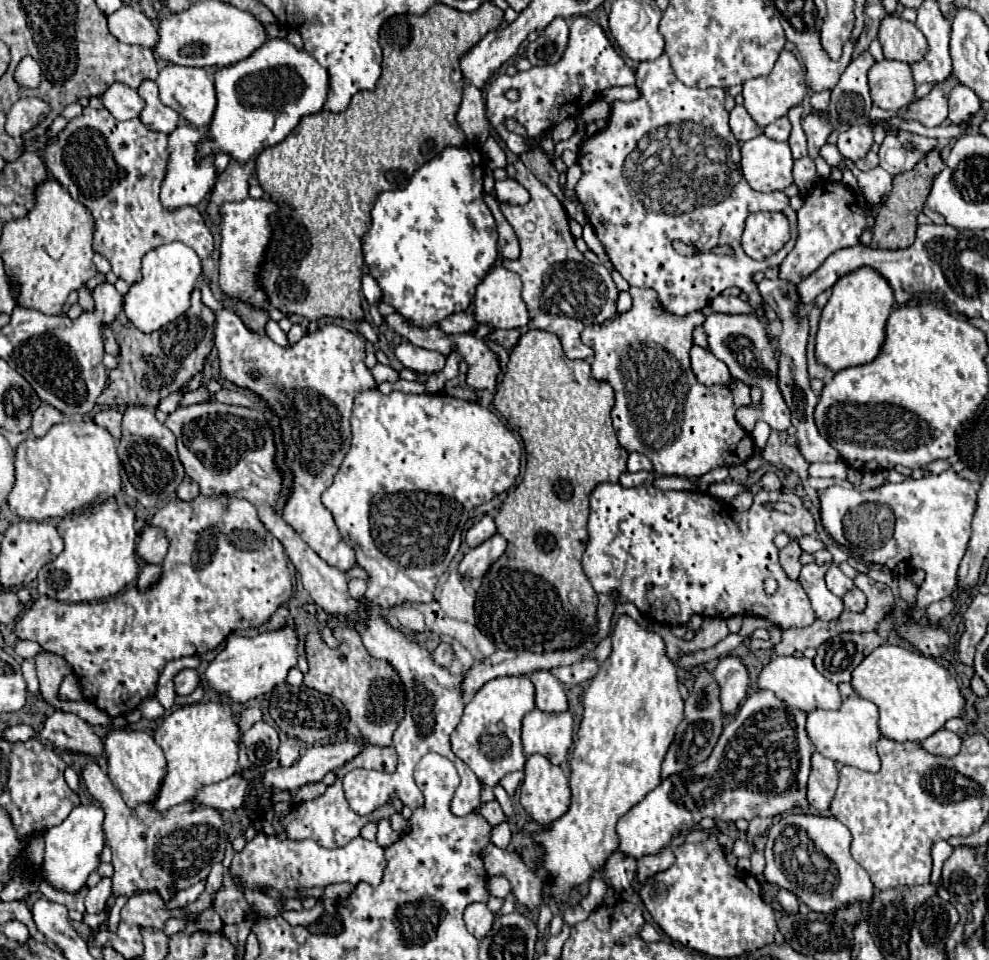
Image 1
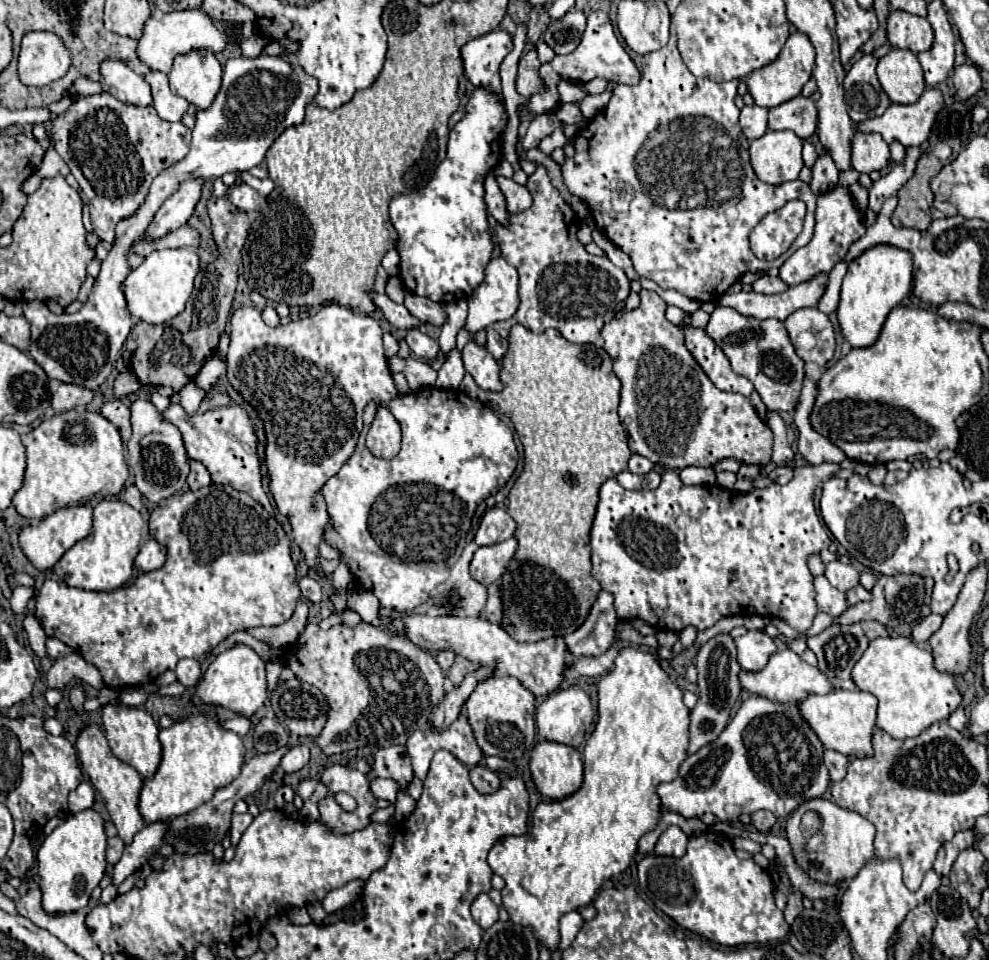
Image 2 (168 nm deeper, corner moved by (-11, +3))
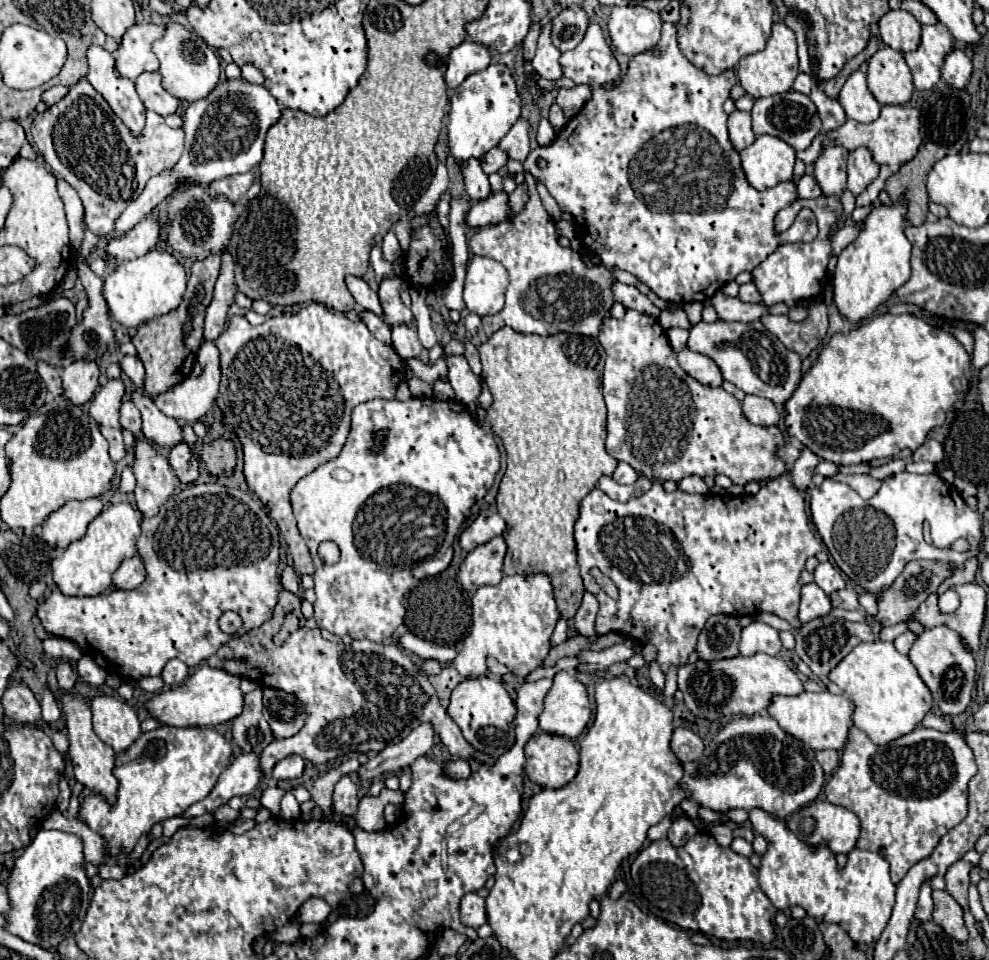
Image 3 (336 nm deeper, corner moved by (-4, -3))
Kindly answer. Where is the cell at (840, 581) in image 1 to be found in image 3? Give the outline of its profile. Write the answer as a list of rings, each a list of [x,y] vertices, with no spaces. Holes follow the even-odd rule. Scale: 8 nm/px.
[[[821,562],[821,564],[815,568],[813,578],[815,578],[815,584],[817,584],[819,588],[823,588],[827,594],[845,588],[843,572],[841,572],[837,566],[833,566],[831,562]]]

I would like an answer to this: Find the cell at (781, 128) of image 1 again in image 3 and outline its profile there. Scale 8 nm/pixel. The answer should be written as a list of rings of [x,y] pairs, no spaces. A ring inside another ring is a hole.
[[[795,90],[783,92],[779,96],[767,96],[763,100],[755,100],[753,110],[751,110],[751,120],[753,120],[755,136],[763,136],[763,134],[777,136],[789,146],[793,146],[795,150],[809,148],[813,138],[821,132],[821,120],[819,120],[815,104],[811,102],[809,96]]]

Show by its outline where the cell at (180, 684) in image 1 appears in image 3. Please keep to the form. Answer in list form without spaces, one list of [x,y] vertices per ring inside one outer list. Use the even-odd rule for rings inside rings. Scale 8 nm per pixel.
[[[169,660],[161,672],[161,678],[167,686],[179,686],[185,682],[185,678],[189,676],[189,668],[187,664],[183,664],[181,660]]]

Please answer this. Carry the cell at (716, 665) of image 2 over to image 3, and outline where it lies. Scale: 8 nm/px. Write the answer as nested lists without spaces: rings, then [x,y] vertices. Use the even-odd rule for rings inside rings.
[[[715,614],[707,620],[699,634],[697,652],[703,660],[713,658],[733,658],[739,654],[741,626],[737,616]]]

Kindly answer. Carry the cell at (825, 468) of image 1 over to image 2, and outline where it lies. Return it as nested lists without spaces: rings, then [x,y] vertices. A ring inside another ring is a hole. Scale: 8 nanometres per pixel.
[[[824,462],[820,466],[812,466],[812,464],[804,464],[794,468],[794,478],[784,484],[770,484],[768,488],[762,490],[754,490],[750,494],[740,494],[736,490],[726,490],[722,486],[686,486],[680,478],[678,472],[674,470],[666,470],[662,474],[662,482],[656,490],[626,490],[622,488],[616,478],[610,478],[602,484],[600,488],[600,502],[598,502],[598,510],[596,510],[596,518],[594,518],[594,526],[590,532],[590,548],[592,548],[592,576],[600,582],[600,586],[606,592],[612,592],[614,596],[614,608],[620,620],[626,618],[642,618],[646,620],[652,628],[656,630],[672,630],[672,632],[680,632],[686,626],[696,626],[698,630],[706,630],[712,628],[720,618],[724,616],[774,616],[784,620],[786,624],[790,624],[794,630],[804,632],[812,626],[814,616],[818,614],[818,606],[816,606],[816,598],[814,598],[814,584],[812,584],[812,574],[808,570],[808,556],[816,554],[824,548],[830,546],[830,536],[826,532],[826,528],[822,526],[816,508],[814,508],[814,500],[812,494],[816,490],[816,486],[820,486],[824,480],[834,478],[834,474],[838,474],[840,464],[832,464],[832,462]]]

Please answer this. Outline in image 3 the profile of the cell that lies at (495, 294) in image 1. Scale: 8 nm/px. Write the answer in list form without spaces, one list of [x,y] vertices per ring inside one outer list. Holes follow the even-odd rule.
[[[473,256],[467,262],[463,290],[467,310],[475,312],[477,316],[497,314],[503,308],[507,284],[509,284],[507,270],[497,260]]]

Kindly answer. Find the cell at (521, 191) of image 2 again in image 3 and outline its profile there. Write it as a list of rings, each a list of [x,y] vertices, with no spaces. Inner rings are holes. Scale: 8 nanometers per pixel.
[[[499,192],[499,194],[489,196],[487,200],[475,202],[465,216],[465,224],[467,228],[485,228],[485,226],[499,224],[507,218],[509,218],[507,194]]]

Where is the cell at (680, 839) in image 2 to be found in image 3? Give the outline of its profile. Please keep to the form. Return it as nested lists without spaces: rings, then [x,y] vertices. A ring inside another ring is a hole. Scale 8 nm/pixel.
[[[681,816],[681,818],[675,818],[671,828],[669,828],[669,840],[673,846],[683,846],[691,836],[695,836],[699,830],[695,826],[695,822],[687,816]]]

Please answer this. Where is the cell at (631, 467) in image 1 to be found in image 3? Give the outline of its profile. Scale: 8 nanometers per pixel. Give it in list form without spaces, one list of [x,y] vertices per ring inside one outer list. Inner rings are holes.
[[[619,462],[617,470],[613,472],[613,480],[619,484],[633,484],[637,480],[637,472],[627,464],[627,462]]]

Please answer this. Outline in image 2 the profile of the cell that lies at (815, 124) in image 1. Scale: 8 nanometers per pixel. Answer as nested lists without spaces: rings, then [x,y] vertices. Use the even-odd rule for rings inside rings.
[[[824,150],[824,154],[818,156],[814,168],[812,168],[812,182],[810,188],[814,194],[822,194],[826,190],[832,190],[838,184],[838,168],[834,166],[834,160],[830,158],[830,152]]]

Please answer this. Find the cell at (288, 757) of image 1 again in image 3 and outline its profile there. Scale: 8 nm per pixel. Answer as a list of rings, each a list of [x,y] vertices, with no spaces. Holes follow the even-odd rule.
[[[287,756],[279,764],[275,764],[271,776],[275,780],[293,780],[303,774],[303,758],[301,756]]]

